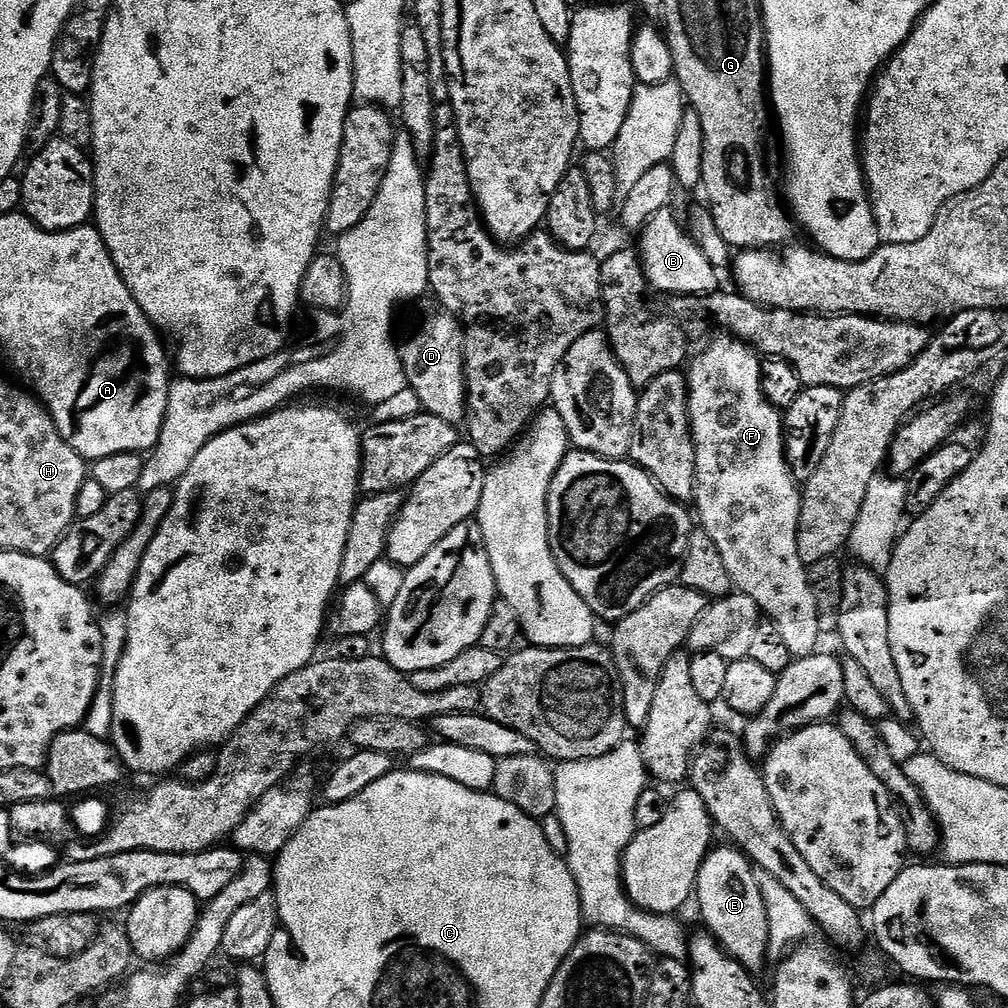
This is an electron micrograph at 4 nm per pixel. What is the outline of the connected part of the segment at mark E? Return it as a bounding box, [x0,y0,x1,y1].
[694,846,770,974]

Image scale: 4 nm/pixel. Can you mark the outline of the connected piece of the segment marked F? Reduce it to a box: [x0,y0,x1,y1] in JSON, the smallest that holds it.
[687,334,820,658]

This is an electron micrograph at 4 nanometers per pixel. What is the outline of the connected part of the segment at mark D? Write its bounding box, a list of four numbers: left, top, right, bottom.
[402,302,470,426]

